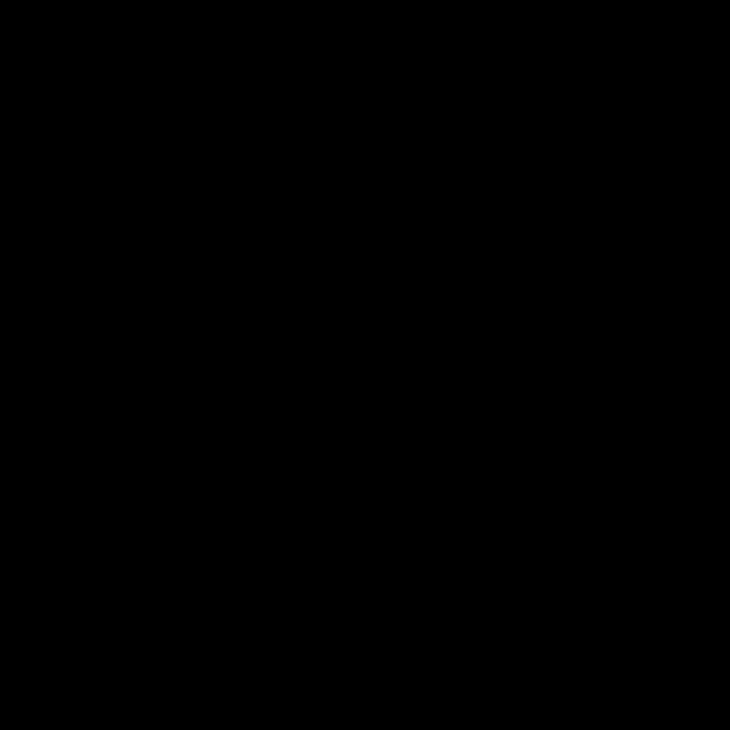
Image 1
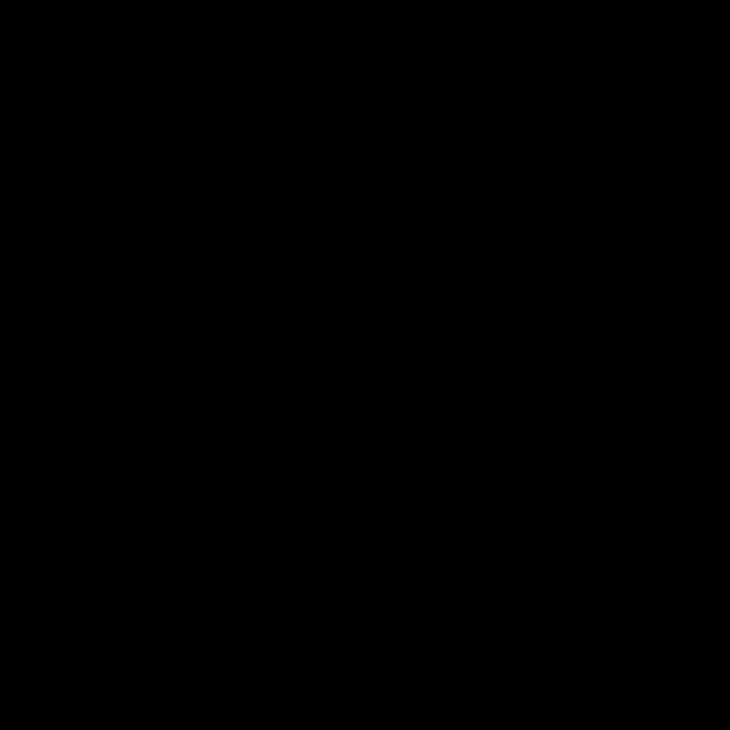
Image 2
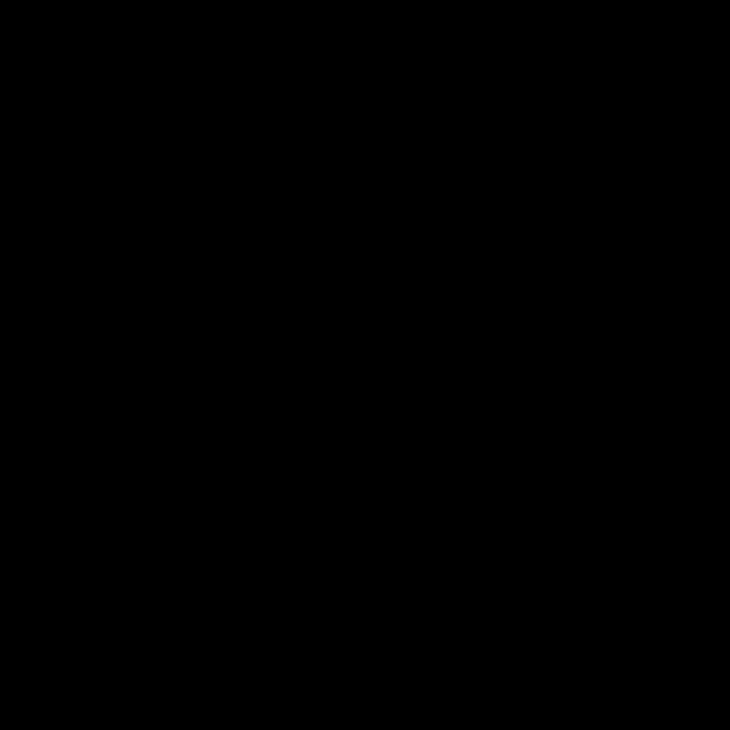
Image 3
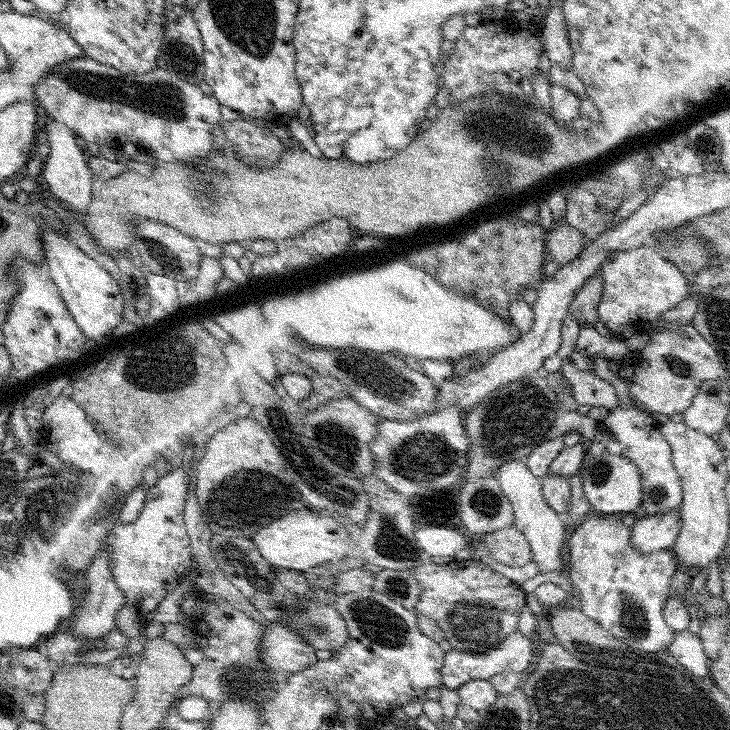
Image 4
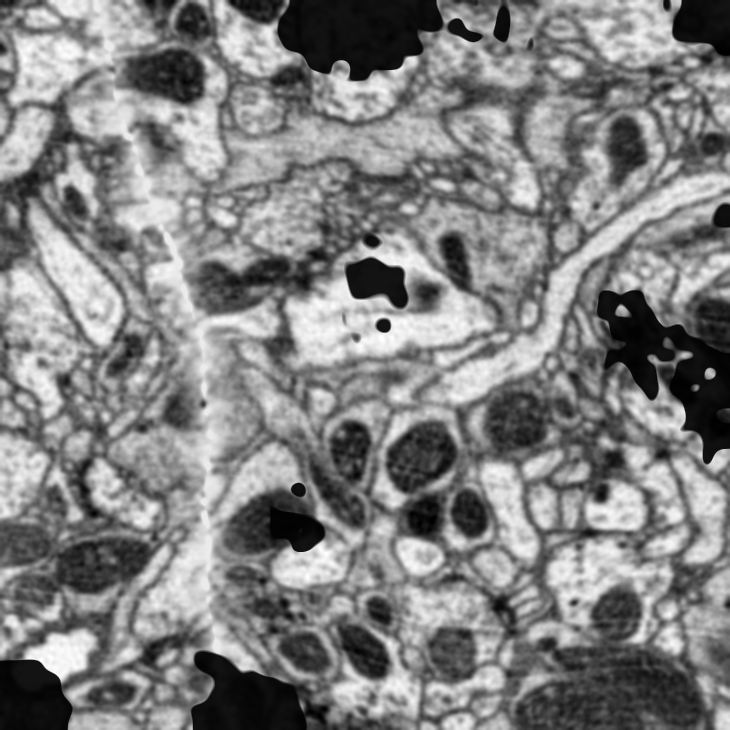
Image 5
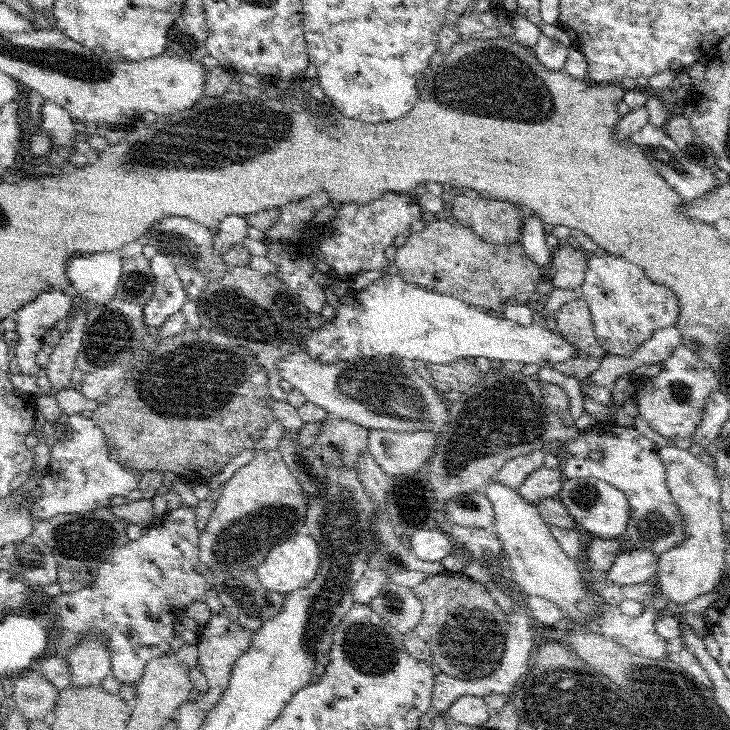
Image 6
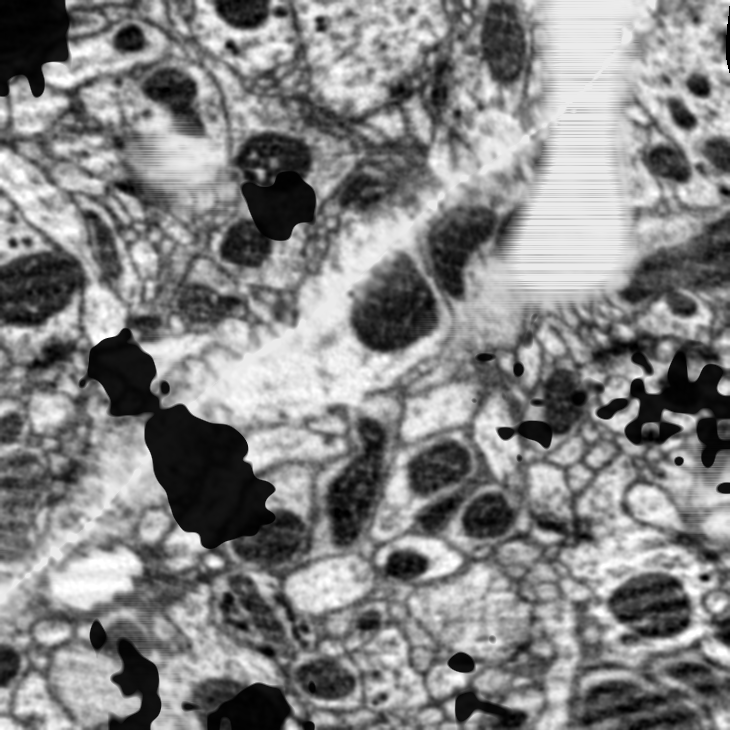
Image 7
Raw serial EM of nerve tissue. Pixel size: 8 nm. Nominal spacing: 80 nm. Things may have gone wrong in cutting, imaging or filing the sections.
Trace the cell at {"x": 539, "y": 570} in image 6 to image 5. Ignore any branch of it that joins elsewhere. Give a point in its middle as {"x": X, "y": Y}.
{"x": 501, "y": 480}

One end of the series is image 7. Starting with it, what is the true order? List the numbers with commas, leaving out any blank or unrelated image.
7, 5, 4, 6

